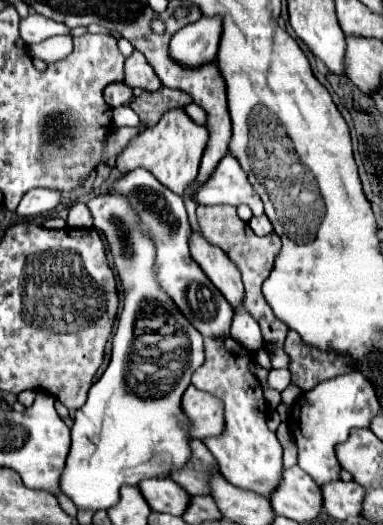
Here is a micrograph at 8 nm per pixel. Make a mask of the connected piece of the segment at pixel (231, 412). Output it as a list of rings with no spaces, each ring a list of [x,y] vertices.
[[[205,338],[205,364],[201,368],[197,368],[193,372],[193,386],[213,394],[215,398],[219,398],[223,402],[223,416],[225,416],[225,430],[219,436],[211,436],[205,438],[203,444],[211,450],[211,454],[215,456],[217,464],[219,464],[219,472],[237,488],[243,490],[251,490],[257,492],[261,496],[269,496],[275,486],[281,480],[281,444],[275,436],[275,432],[271,432],[267,428],[267,404],[263,395],[263,390],[259,386],[257,376],[251,372],[251,364],[255,362],[255,352],[245,348],[241,342],[233,340],[233,338]]]

